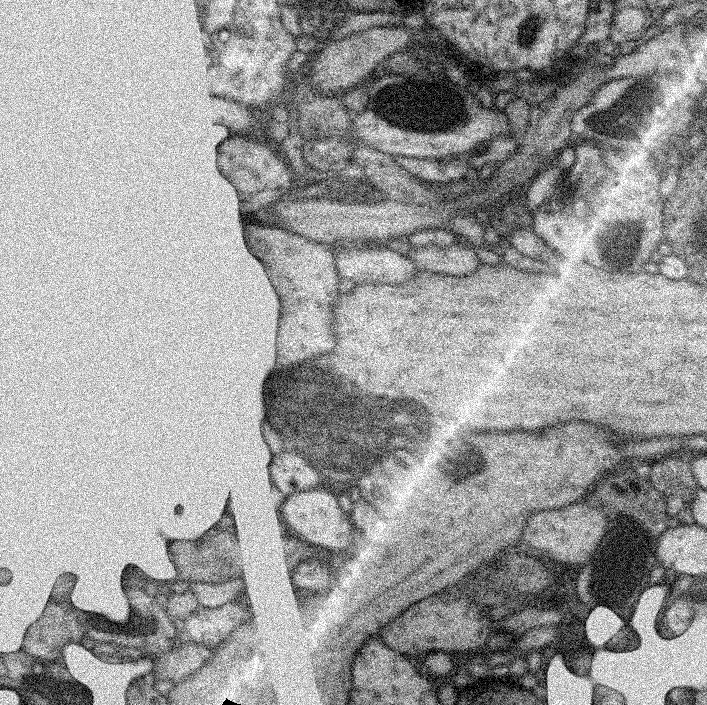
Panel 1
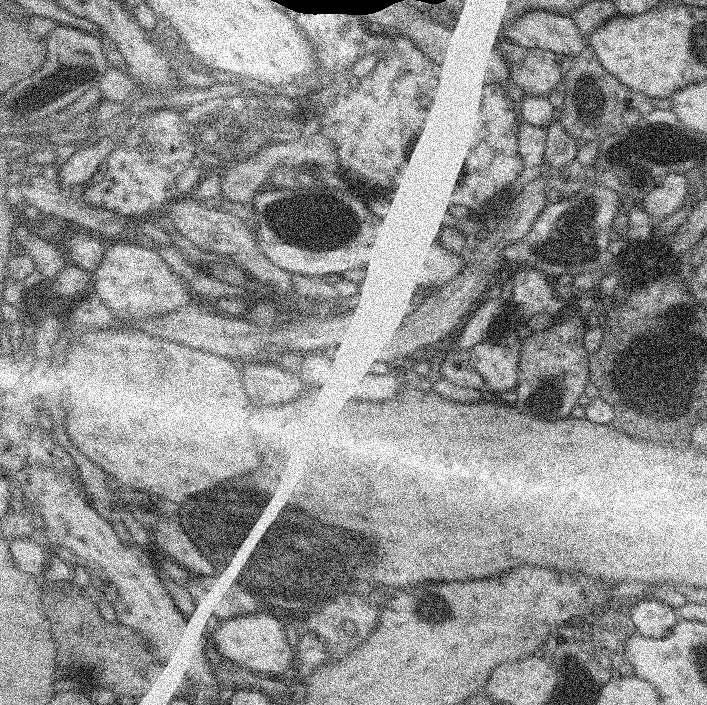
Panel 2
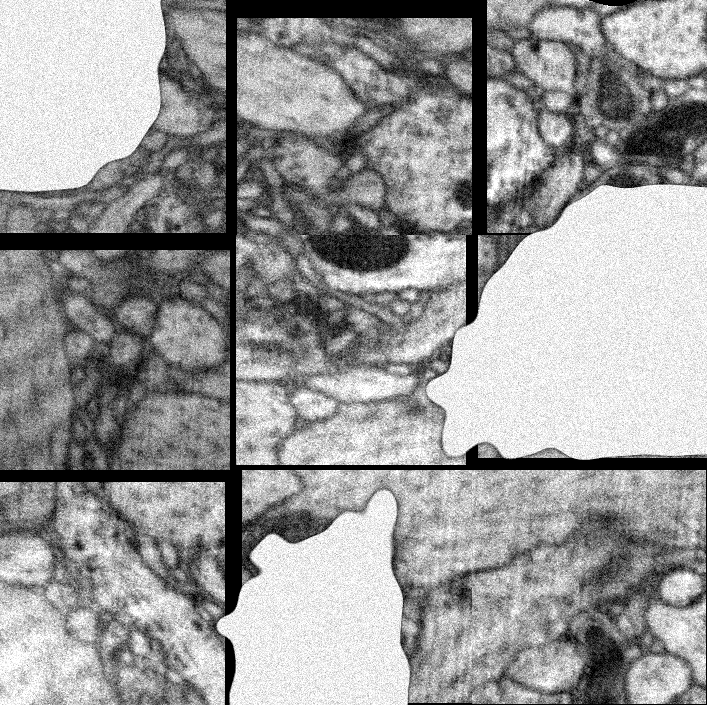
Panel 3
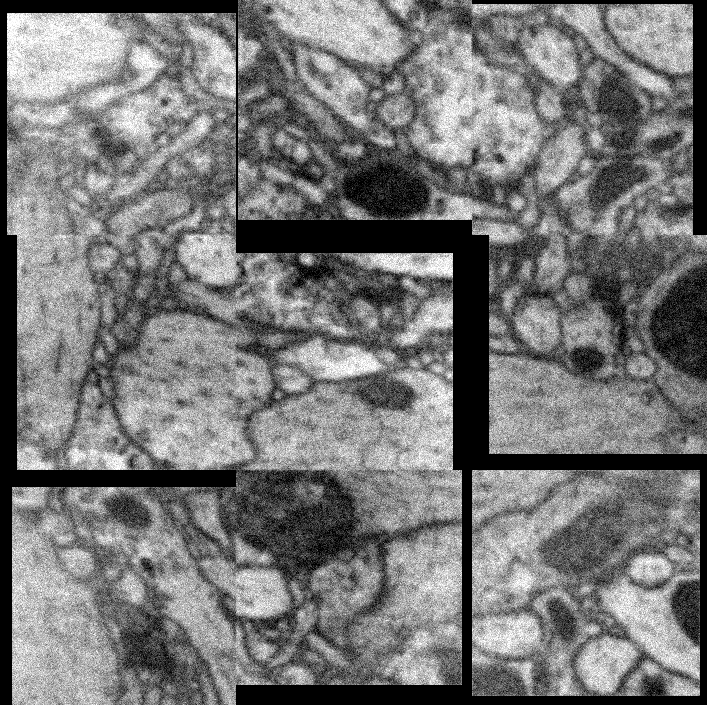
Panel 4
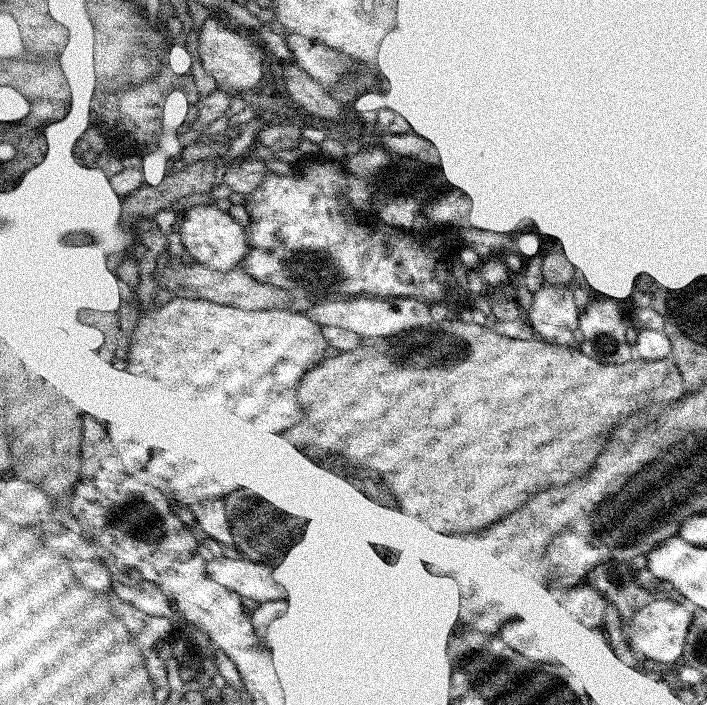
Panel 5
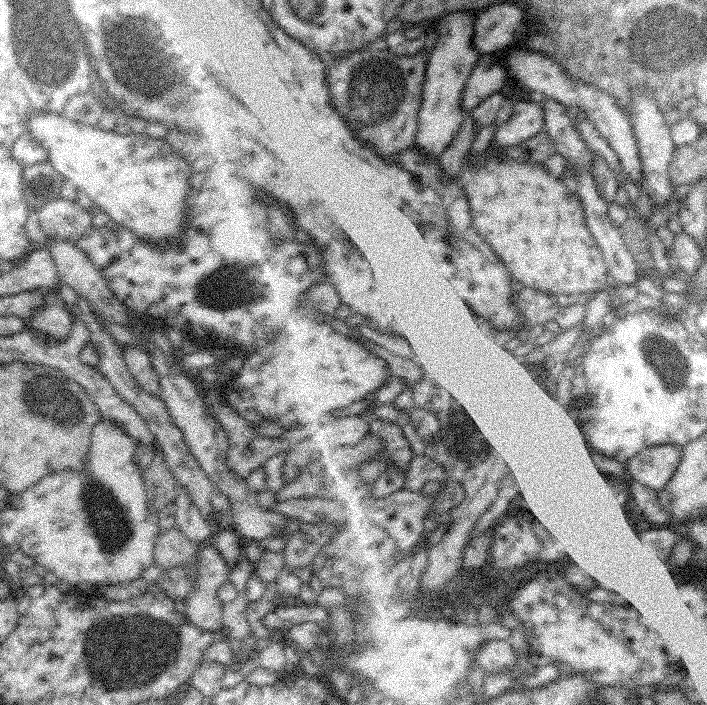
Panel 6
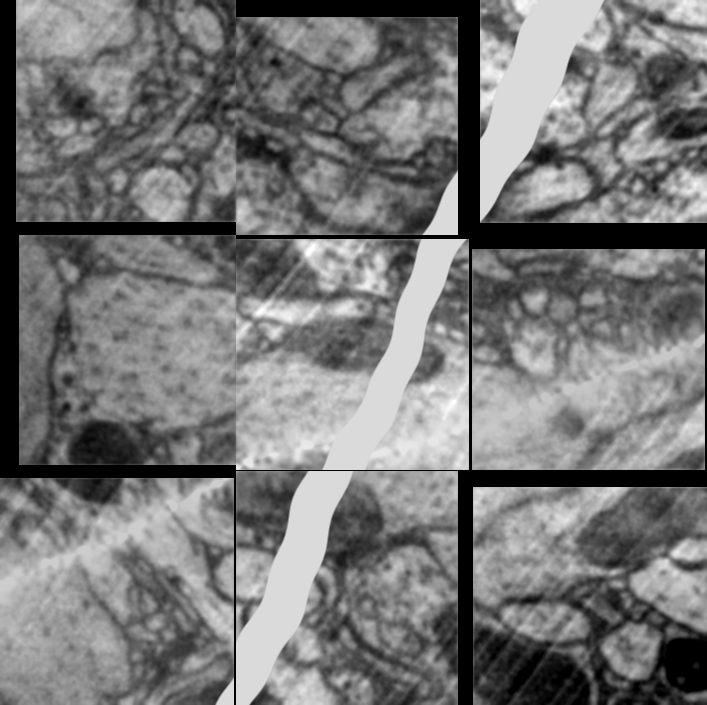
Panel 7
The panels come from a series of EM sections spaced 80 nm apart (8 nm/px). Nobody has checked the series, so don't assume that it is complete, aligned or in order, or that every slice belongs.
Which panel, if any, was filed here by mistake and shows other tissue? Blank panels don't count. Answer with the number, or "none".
6

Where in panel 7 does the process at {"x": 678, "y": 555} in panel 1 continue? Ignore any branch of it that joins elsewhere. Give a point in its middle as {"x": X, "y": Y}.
{"x": 634, "y": 651}

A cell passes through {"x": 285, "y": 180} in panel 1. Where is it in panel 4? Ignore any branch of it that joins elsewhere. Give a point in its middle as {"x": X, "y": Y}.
{"x": 212, "y": 255}

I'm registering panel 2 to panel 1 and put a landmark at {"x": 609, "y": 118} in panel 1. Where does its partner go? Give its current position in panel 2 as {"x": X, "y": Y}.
{"x": 545, "y": 249}

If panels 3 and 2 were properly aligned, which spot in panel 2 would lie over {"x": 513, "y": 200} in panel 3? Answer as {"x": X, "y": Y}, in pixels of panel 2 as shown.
{"x": 490, "y": 208}

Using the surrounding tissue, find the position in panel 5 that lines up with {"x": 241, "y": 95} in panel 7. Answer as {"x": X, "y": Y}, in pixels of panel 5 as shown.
{"x": 308, "y": 101}

